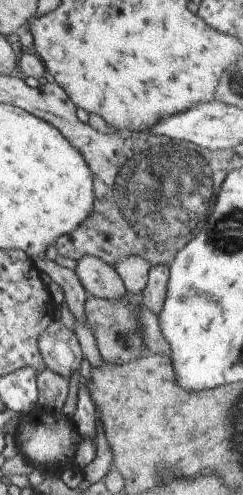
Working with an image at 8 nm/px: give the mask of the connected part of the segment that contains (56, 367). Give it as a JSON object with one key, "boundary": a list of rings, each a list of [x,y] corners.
{"boundary":[[[52,321],[44,329],[44,332],[41,332],[39,336],[39,351],[43,356],[46,368],[67,381],[72,376],[72,372],[80,369],[80,360],[82,360],[83,354],[81,353],[77,336],[69,329],[66,329],[60,322]]]}

